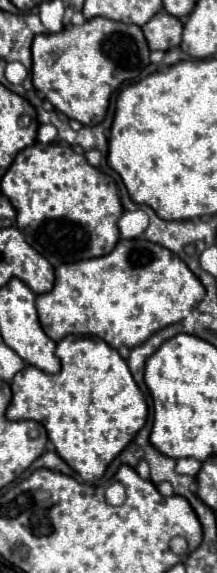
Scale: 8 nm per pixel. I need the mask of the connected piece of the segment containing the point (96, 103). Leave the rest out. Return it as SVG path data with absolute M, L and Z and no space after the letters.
M93 18L87 20L81 30L63 30L57 34L39 34L33 40L33 86L45 94L45 98L67 118L79 120L81 124L99 124L103 122L107 108L109 108L109 98L115 88L119 88L127 80L137 80L143 68L149 66L149 46L147 40L141 32L141 26L137 24L123 24L123 22L113 22L107 18Z

